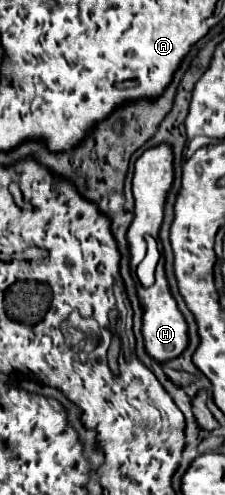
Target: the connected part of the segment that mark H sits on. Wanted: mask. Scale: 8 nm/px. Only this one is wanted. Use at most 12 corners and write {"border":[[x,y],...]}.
{"border":[[163,263],[155,283],[139,283],[143,337],[157,361],[189,345],[187,323],[169,291]]}

